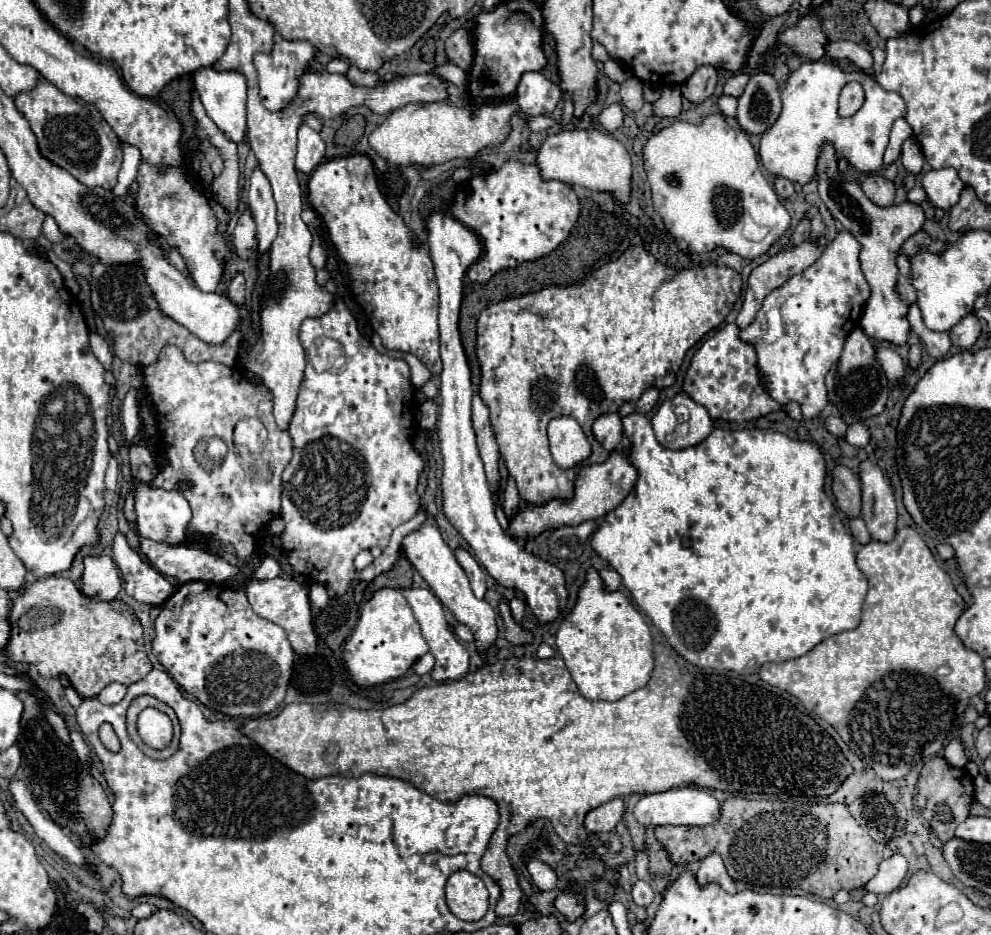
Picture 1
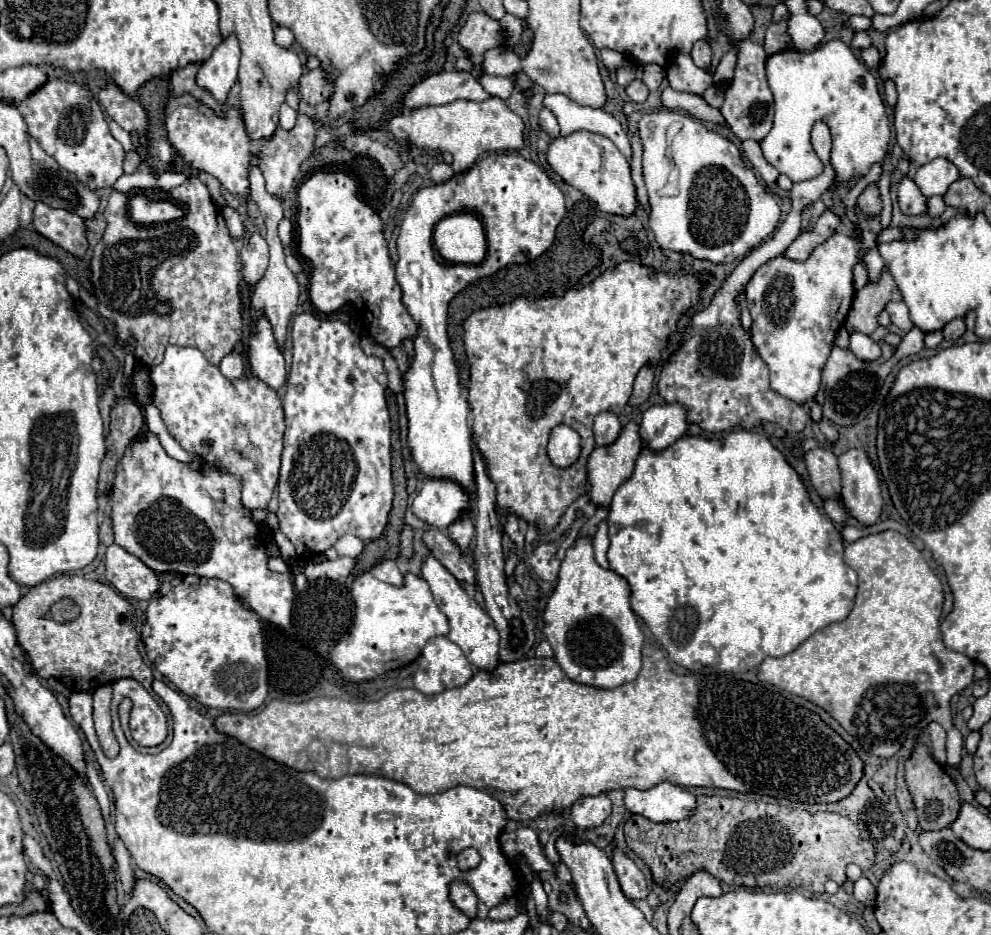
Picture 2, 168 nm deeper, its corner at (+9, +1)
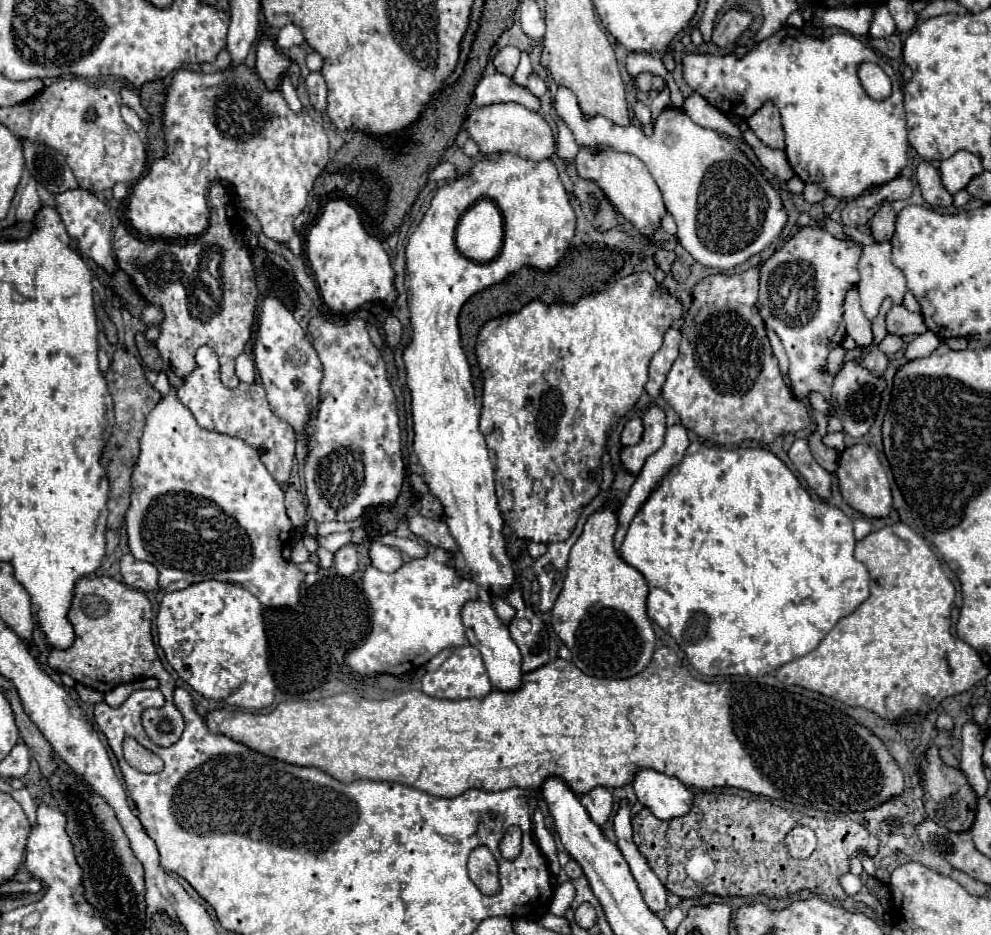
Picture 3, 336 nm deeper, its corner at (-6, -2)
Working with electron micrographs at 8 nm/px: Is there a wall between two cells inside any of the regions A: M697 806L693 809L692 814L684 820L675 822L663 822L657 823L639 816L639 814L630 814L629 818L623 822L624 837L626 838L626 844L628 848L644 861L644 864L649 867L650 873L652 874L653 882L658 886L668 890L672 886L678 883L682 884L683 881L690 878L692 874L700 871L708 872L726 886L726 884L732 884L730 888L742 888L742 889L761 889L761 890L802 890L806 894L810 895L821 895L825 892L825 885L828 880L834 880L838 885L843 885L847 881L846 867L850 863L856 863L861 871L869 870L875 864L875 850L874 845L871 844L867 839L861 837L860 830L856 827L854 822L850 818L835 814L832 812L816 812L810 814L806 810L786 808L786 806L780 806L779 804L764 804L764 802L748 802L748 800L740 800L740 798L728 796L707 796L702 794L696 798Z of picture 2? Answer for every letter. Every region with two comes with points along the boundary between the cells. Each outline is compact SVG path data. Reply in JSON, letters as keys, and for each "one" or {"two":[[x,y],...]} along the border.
{"A":"one"}

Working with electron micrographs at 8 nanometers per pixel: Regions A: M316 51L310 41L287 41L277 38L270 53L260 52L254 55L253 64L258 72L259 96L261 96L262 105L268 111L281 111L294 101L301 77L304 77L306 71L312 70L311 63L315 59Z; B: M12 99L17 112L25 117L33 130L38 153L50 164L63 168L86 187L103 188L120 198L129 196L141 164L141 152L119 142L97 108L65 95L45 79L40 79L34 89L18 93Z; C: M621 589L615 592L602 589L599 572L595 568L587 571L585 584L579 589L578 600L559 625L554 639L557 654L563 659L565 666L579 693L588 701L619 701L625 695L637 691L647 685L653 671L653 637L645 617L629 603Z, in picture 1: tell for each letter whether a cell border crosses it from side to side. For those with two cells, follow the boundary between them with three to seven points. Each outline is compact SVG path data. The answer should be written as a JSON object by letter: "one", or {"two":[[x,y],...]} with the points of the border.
{"A":"one","B":{"two":[[122,144],[122,159],[112,190]]},"C":"one"}

